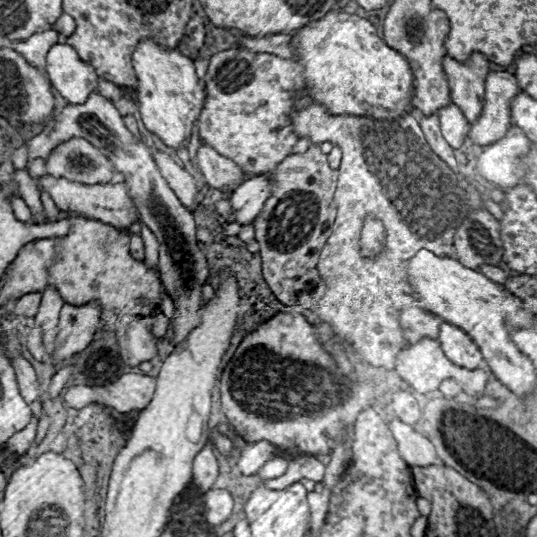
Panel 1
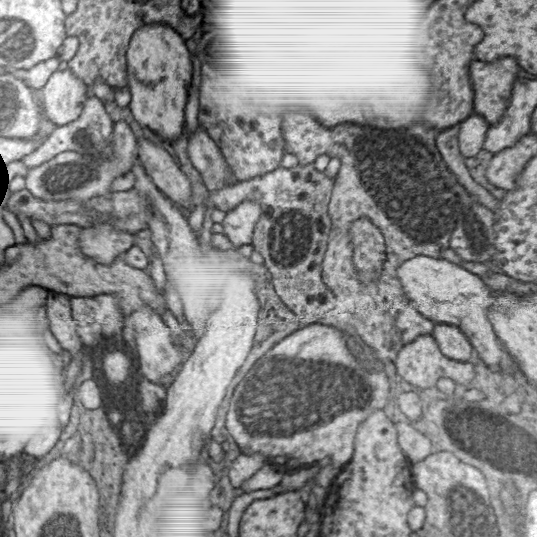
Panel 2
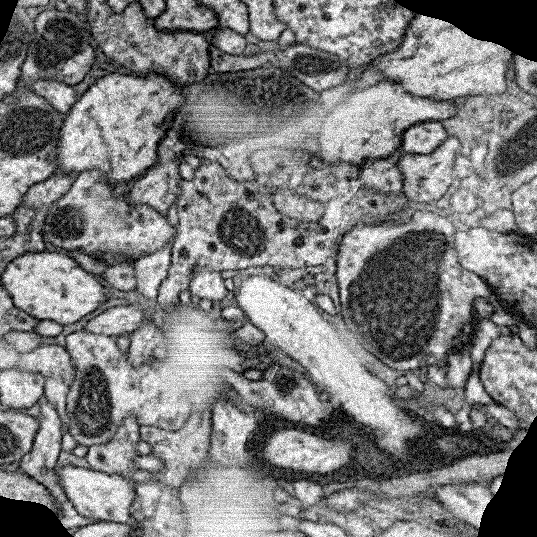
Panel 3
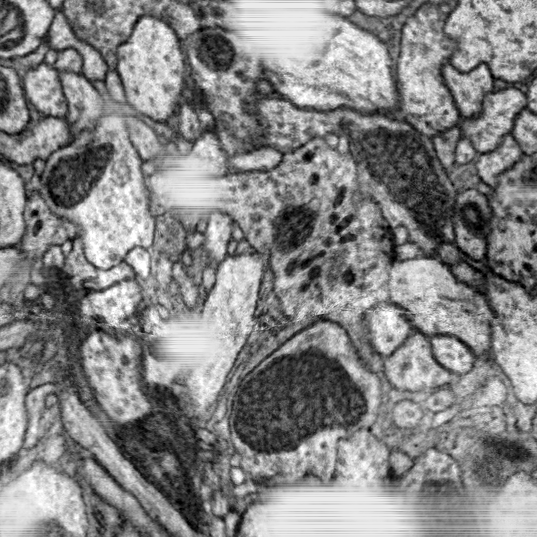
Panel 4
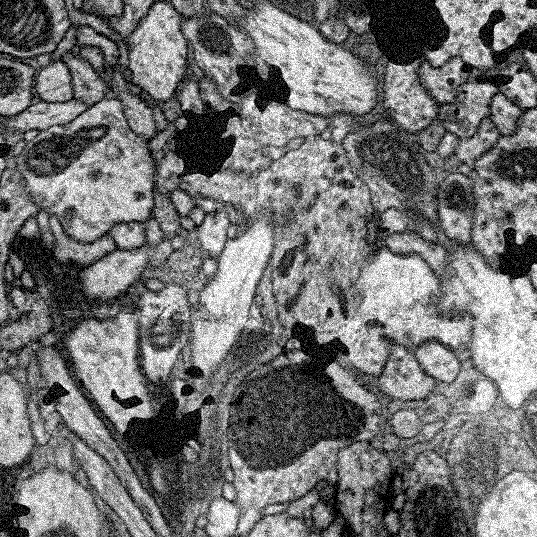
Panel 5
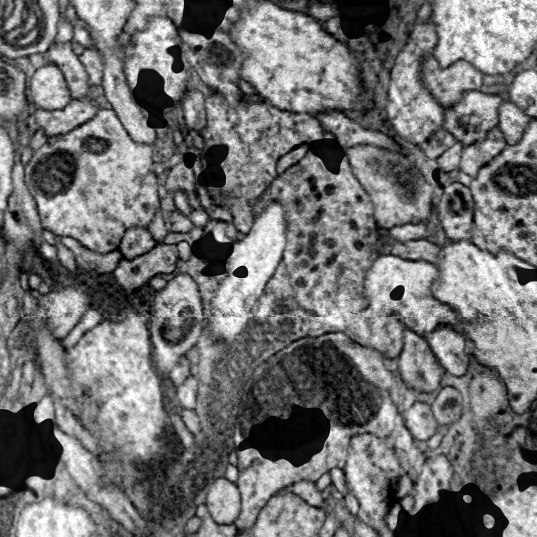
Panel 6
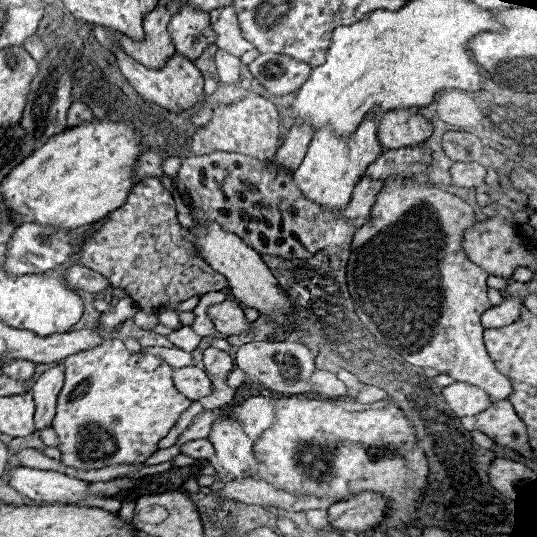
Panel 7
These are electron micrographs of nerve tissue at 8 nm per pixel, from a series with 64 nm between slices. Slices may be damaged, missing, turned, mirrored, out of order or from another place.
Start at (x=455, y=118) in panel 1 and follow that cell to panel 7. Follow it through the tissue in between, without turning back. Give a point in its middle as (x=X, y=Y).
(x=228, y=65)

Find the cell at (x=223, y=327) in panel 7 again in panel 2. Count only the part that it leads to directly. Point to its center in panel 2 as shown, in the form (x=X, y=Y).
(x=238, y=227)

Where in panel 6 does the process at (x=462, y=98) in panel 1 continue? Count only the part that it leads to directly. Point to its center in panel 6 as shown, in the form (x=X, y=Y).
(x=448, y=85)

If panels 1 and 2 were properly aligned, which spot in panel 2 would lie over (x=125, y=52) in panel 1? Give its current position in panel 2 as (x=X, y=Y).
(x=121, y=54)

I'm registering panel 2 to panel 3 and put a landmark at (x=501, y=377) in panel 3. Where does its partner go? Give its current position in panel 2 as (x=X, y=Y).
(x=261, y=521)

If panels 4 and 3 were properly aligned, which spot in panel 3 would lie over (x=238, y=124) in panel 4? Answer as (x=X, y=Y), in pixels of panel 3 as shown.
(x=135, y=236)

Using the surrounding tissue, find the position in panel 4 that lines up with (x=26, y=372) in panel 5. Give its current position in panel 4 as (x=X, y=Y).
(x=28, y=371)

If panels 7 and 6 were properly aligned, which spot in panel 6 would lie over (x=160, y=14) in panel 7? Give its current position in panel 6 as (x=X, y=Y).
(x=469, y=79)

